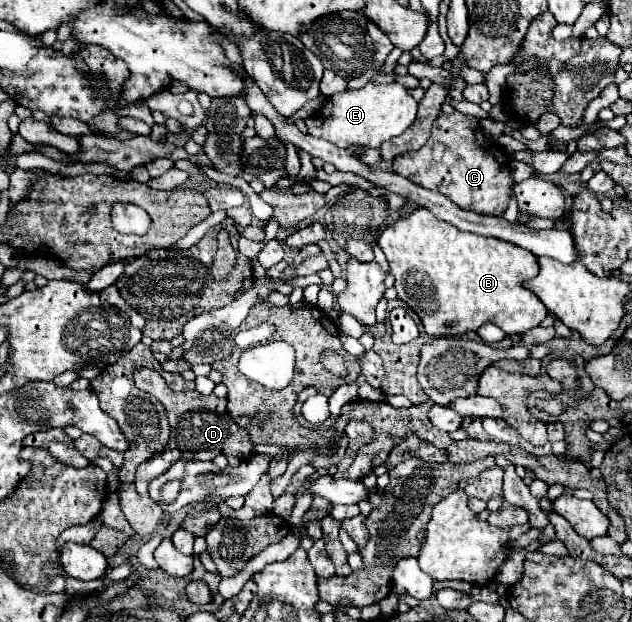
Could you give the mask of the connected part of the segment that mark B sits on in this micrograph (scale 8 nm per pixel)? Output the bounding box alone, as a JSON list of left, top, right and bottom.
[379,209,547,337]

